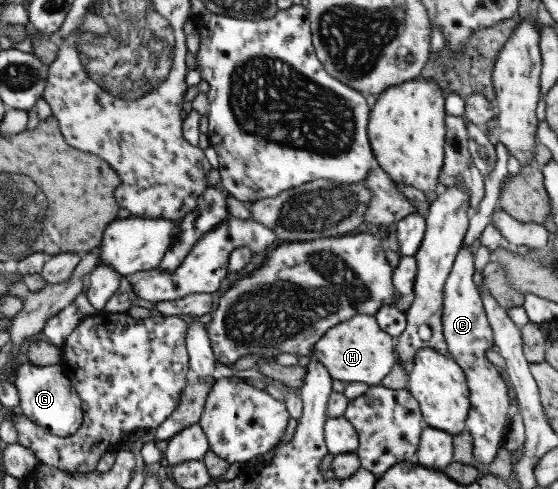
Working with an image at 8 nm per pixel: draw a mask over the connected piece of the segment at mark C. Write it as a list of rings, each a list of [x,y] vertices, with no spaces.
[[[461,245],[451,270],[444,282],[442,292],[442,337],[446,350],[453,361],[463,370],[468,388],[468,407],[464,430],[472,441],[471,456],[480,464],[490,464],[508,430],[511,407],[506,385],[495,366],[484,357],[484,352],[493,345],[492,332],[488,326],[480,294],[472,282],[474,275],[474,247]]]

